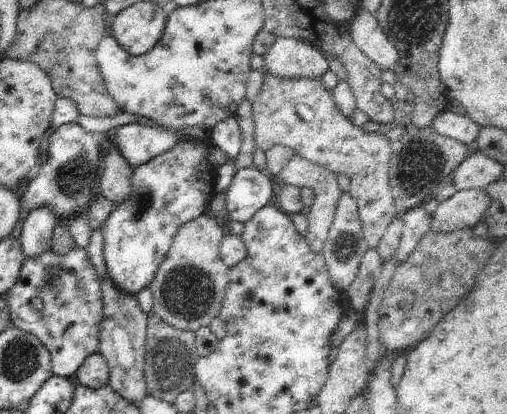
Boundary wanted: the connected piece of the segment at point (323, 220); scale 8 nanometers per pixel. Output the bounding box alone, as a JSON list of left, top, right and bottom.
[275,154,342,254]

